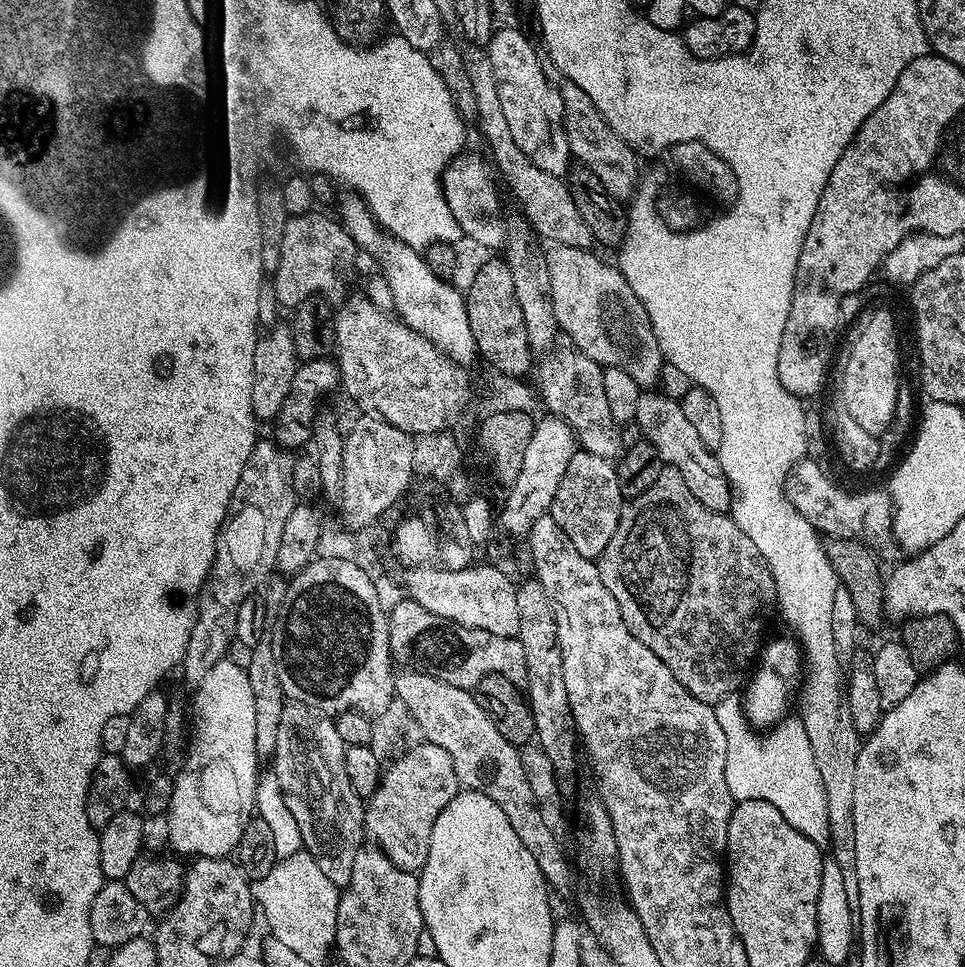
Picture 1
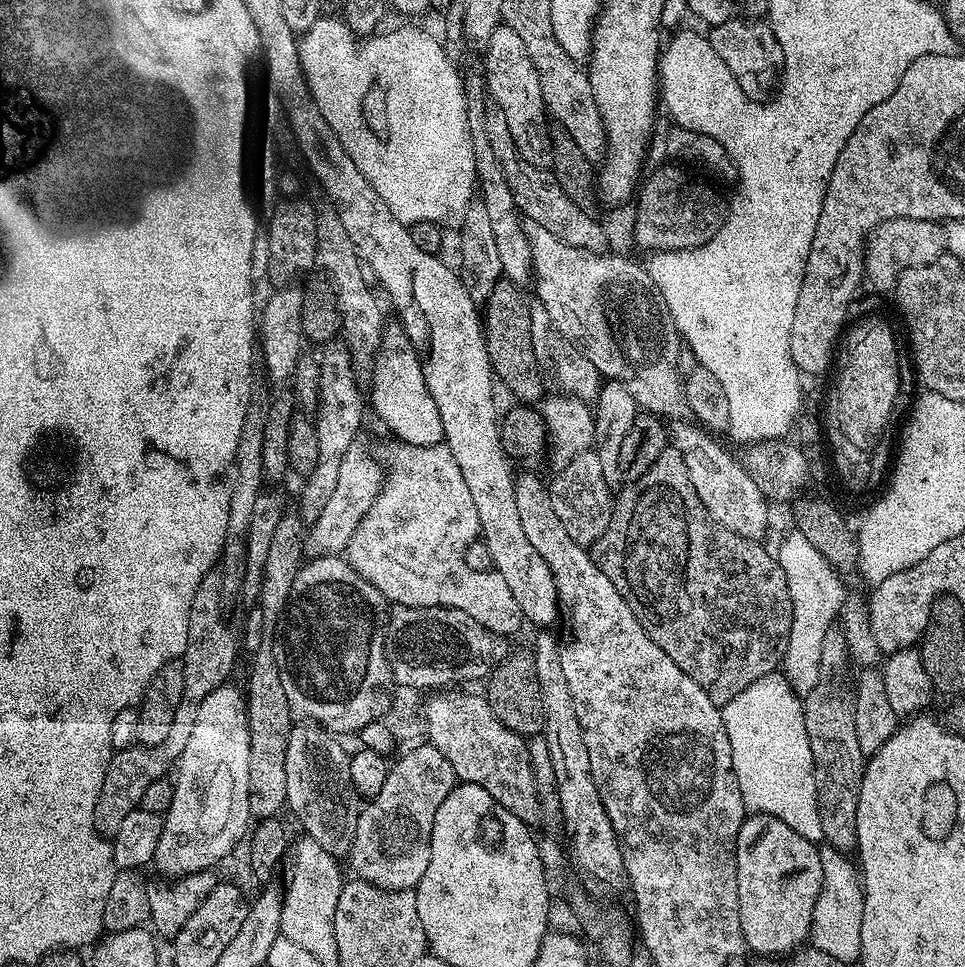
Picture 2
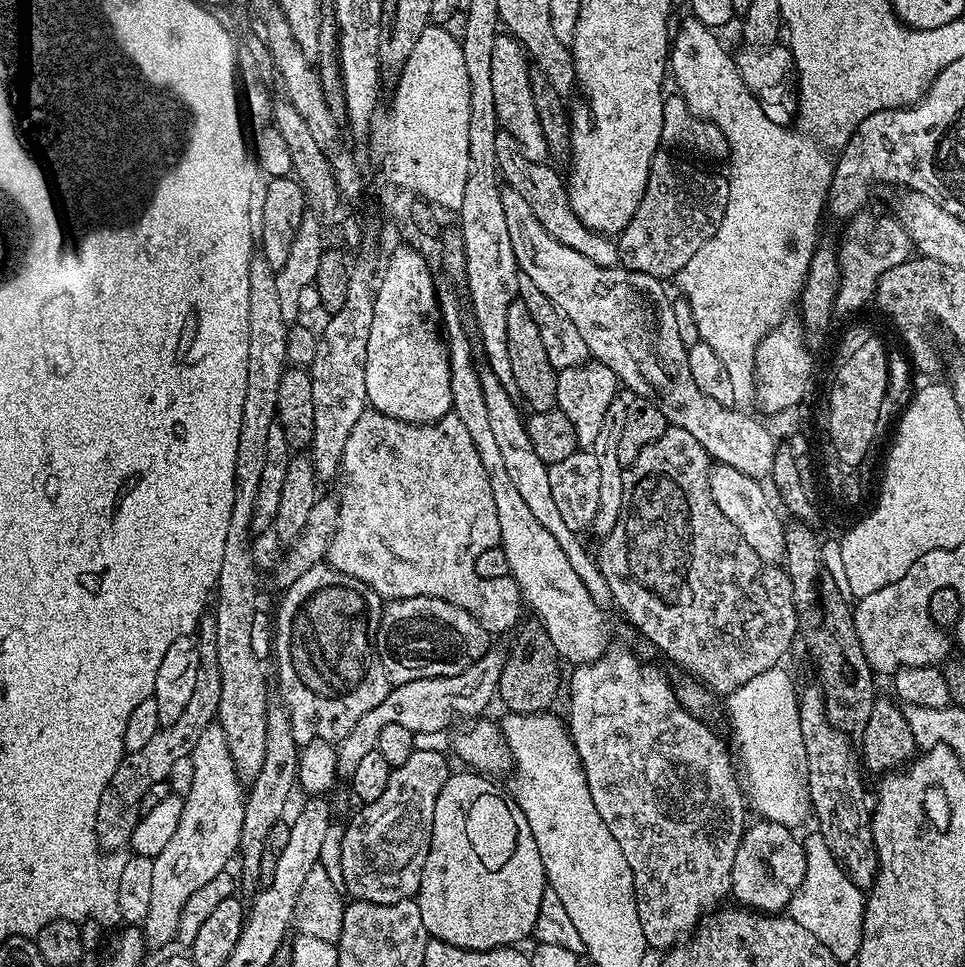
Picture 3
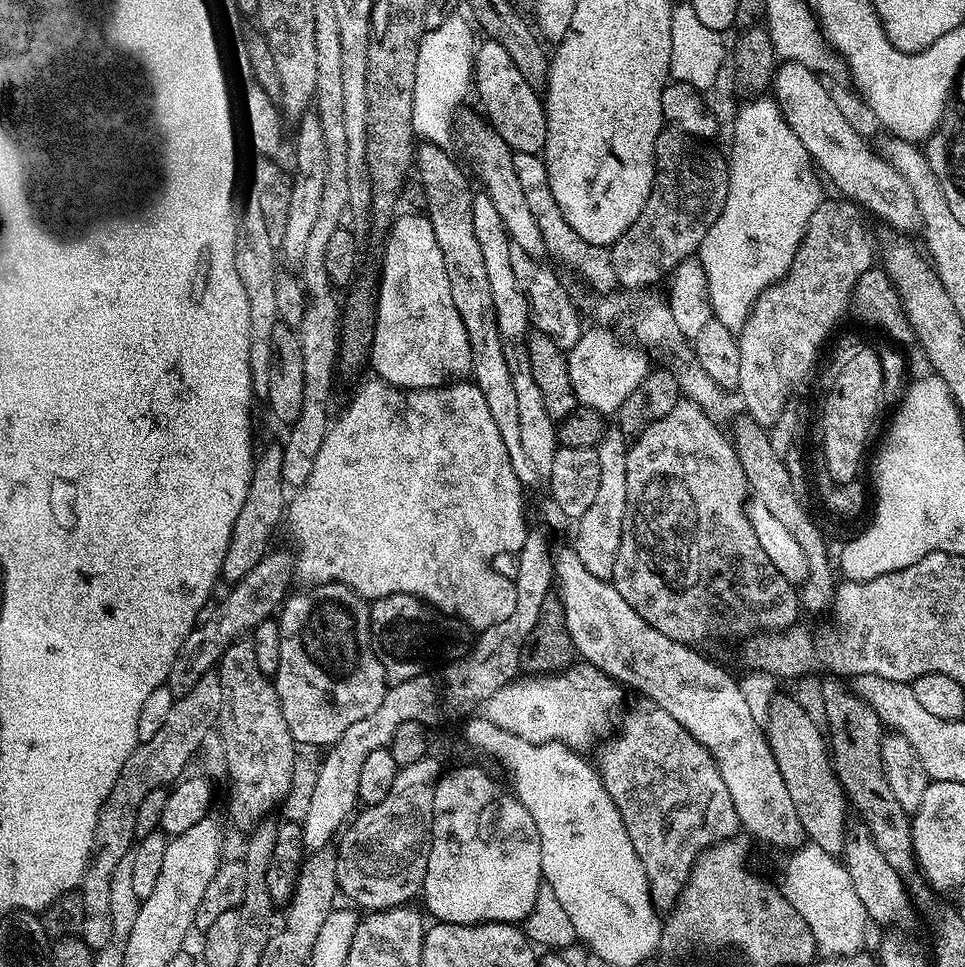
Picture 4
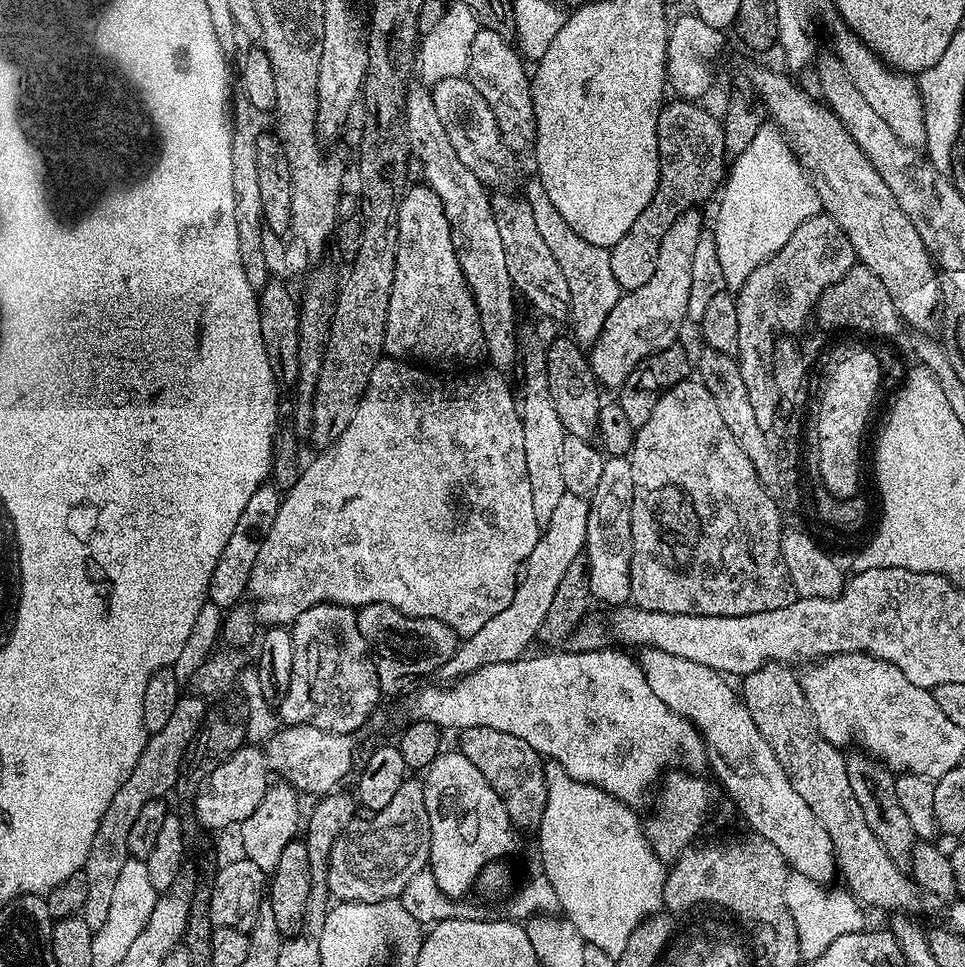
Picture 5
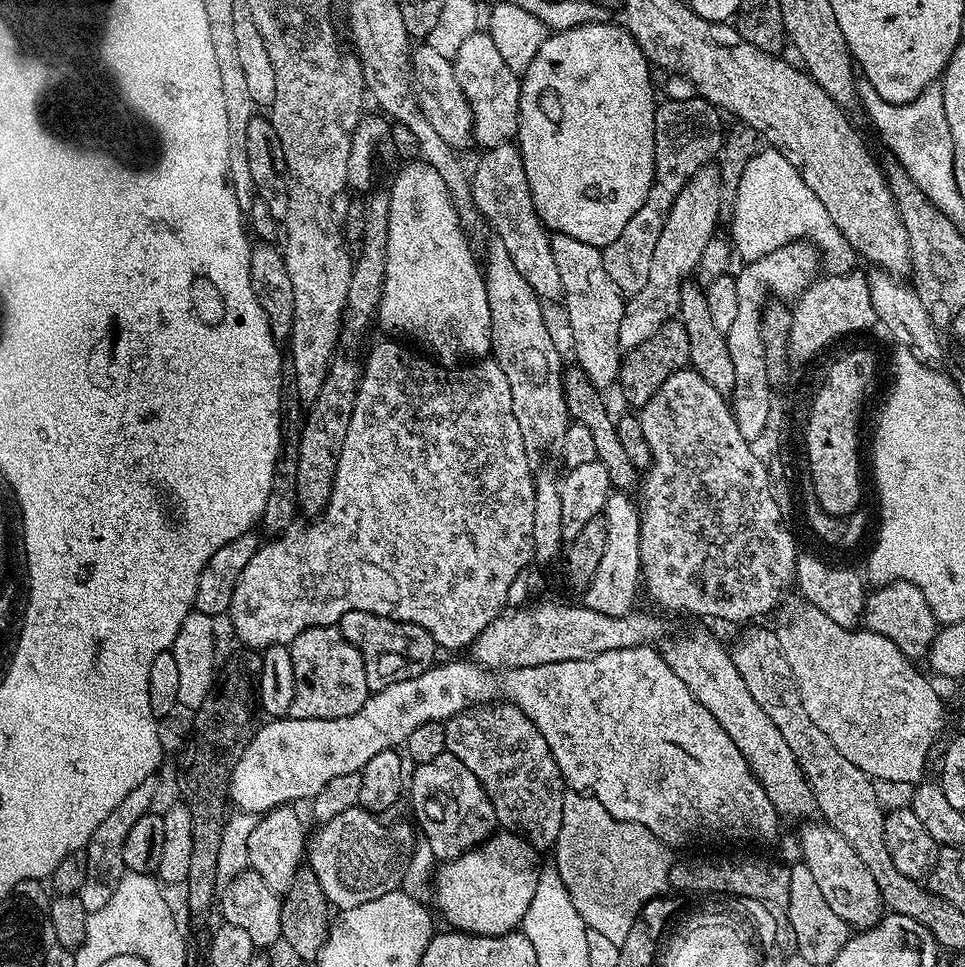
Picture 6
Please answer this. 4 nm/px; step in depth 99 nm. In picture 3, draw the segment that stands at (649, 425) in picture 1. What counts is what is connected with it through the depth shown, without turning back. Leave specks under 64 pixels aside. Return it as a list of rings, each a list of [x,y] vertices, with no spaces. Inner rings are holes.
[[[716,464],[710,474],[710,494],[714,498],[718,510],[722,510],[722,514],[726,518],[730,518],[730,522],[734,522],[738,534],[742,534],[742,538],[746,538],[750,550],[754,550],[754,554],[758,554],[758,558],[762,558],[767,564],[779,565],[784,559],[786,524],[785,521],[780,521],[779,514],[772,509],[772,504],[768,501],[768,492],[763,488],[764,486],[761,481],[742,474],[742,470],[734,470],[734,466]]]

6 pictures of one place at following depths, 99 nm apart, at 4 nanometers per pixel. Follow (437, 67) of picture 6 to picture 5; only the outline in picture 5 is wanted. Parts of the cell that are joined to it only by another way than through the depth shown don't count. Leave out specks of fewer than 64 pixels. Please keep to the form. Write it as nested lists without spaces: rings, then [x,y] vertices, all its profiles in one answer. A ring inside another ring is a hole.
[[[451,76],[435,81],[431,85],[430,95],[434,110],[438,110],[438,119],[454,146],[454,154],[462,161],[462,166],[474,174],[485,186],[493,186],[504,176],[508,168],[510,153],[506,142],[502,142],[498,122],[494,122],[494,110],[486,106],[482,94],[464,76]]]

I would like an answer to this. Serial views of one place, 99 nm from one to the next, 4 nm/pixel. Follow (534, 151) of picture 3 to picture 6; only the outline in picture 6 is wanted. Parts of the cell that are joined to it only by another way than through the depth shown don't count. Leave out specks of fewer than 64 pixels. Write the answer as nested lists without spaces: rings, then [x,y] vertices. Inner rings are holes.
[[[477,30],[458,46],[458,54],[454,57],[456,81],[472,111],[472,140],[480,143],[481,149],[493,148],[498,144],[507,144],[515,137],[520,121],[520,81],[521,77],[510,70],[504,61],[504,53],[494,46],[494,38],[487,31]]]

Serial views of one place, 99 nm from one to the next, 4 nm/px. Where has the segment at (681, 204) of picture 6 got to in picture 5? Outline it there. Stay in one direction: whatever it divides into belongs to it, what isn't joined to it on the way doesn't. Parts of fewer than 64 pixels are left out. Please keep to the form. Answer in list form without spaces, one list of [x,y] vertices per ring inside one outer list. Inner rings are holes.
[[[696,210],[682,212],[673,224],[668,225],[666,234],[662,234],[662,246],[658,246],[658,262],[654,262],[654,274],[650,282],[646,282],[646,286],[641,288],[625,291],[614,310],[610,310],[610,318],[606,318],[602,334],[590,348],[592,373],[605,389],[608,387],[618,390],[647,356],[677,343],[676,335],[680,332],[680,323],[689,319],[687,303],[690,300],[691,263],[701,233],[702,225],[700,226],[700,216]]]

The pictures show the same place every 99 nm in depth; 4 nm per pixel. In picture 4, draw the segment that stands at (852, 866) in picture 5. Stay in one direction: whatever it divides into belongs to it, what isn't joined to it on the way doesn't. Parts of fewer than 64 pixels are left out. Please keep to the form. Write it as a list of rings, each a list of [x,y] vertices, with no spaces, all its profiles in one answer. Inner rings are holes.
[[[780,694],[768,708],[766,735],[778,762],[778,770],[786,782],[786,790],[790,790],[790,798],[800,815],[805,837],[811,843],[822,846],[822,850],[840,854],[844,851],[846,833],[844,815],[850,812],[850,804],[832,771],[826,736],[821,725],[817,724],[808,717],[807,710],[798,701]]]

